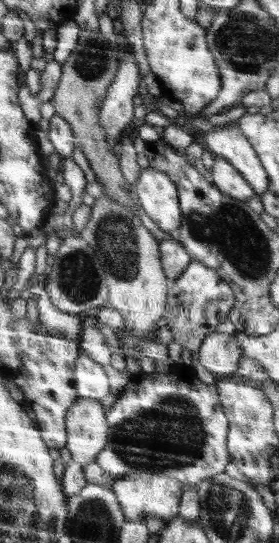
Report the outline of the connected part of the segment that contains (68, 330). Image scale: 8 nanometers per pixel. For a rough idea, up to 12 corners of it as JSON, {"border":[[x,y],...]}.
{"border":[[50,294],[37,303],[50,334],[82,344],[87,323],[62,311]]}

